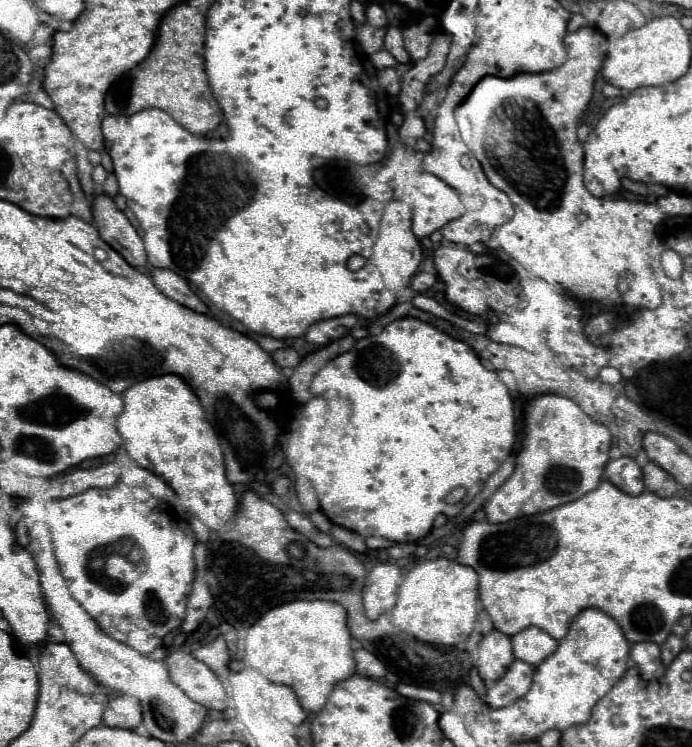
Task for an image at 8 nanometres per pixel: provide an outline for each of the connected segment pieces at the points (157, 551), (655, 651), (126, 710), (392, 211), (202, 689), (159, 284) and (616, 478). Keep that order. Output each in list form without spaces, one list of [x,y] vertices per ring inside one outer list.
[[[118,482],[112,488],[92,488],[48,504],[46,524],[52,532],[54,554],[68,582],[70,594],[118,642],[124,642],[140,654],[150,654],[162,644],[162,638],[176,630],[186,614],[186,600],[196,578],[194,546],[196,536],[180,526],[152,494],[144,488]]]
[[[656,642],[632,644],[632,660],[646,674],[658,674],[664,668],[660,662],[660,646]]]
[[[122,694],[116,696],[114,700],[108,702],[104,710],[104,724],[112,728],[126,728],[126,730],[136,730],[142,722],[142,710],[136,698]]]
[[[396,200],[386,202],[384,216],[380,222],[380,234],[372,246],[372,256],[352,254],[346,260],[346,268],[350,272],[356,272],[356,270],[364,268],[368,262],[372,262],[380,270],[382,280],[390,290],[398,292],[410,284],[410,278],[414,276],[414,272],[418,270],[418,266],[422,262],[422,246],[420,246],[418,238],[412,234],[412,208],[410,208],[410,204],[396,202]]]
[[[184,650],[170,652],[164,662],[172,682],[176,682],[180,690],[184,690],[184,694],[188,694],[194,702],[200,702],[212,710],[226,708],[226,692],[222,682],[206,664]]]
[[[154,268],[154,270],[150,270],[150,276],[152,276],[156,288],[162,294],[166,294],[168,298],[172,298],[178,304],[182,304],[186,308],[192,308],[196,312],[202,312],[202,314],[208,312],[206,304],[200,300],[198,294],[194,294],[190,284],[180,274],[176,274],[172,270],[164,270],[164,268]]]
[[[620,456],[616,460],[610,460],[604,468],[604,478],[610,480],[620,490],[624,490],[626,494],[636,496],[636,494],[644,492],[642,470],[630,456]]]

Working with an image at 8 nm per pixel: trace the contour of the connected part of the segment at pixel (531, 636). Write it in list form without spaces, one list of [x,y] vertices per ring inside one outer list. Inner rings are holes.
[[[528,626],[512,636],[514,656],[522,662],[528,662],[532,666],[538,666],[546,656],[550,656],[558,642],[544,630],[536,626]]]

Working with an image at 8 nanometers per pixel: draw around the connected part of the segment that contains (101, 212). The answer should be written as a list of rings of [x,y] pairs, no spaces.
[[[94,195],[92,211],[102,240],[110,244],[134,268],[146,268],[148,254],[144,242],[126,218],[126,214],[114,206],[114,200],[110,196]]]

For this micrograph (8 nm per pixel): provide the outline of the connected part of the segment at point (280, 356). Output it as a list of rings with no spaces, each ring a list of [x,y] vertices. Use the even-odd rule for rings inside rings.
[[[280,348],[272,352],[272,360],[282,370],[292,370],[300,362],[300,354],[294,348]]]

